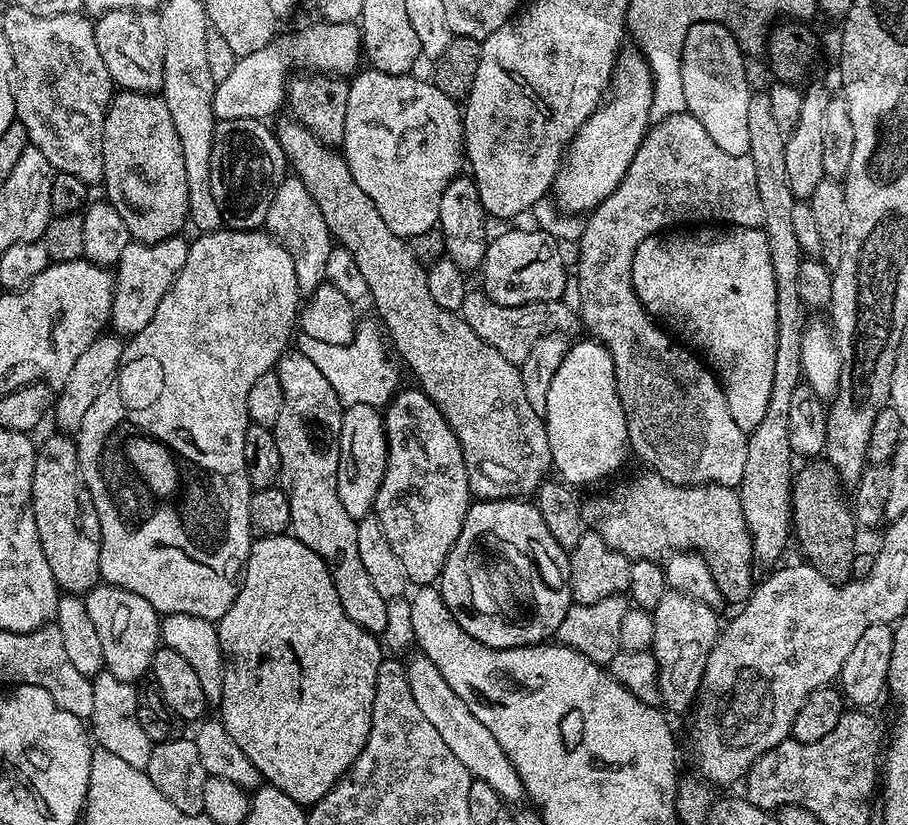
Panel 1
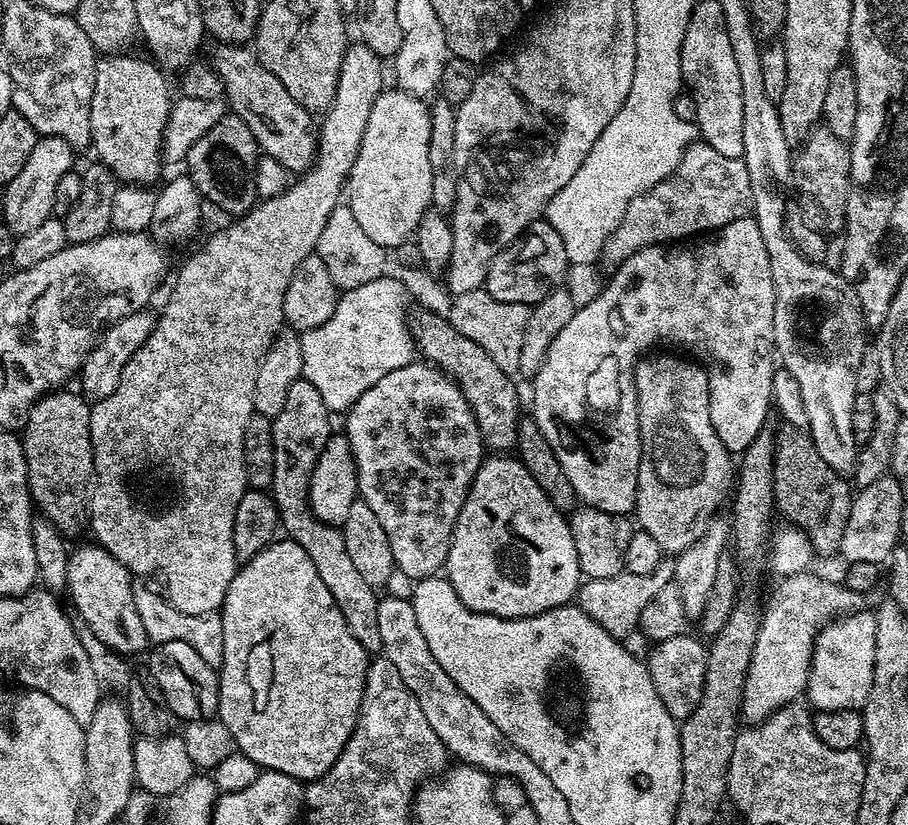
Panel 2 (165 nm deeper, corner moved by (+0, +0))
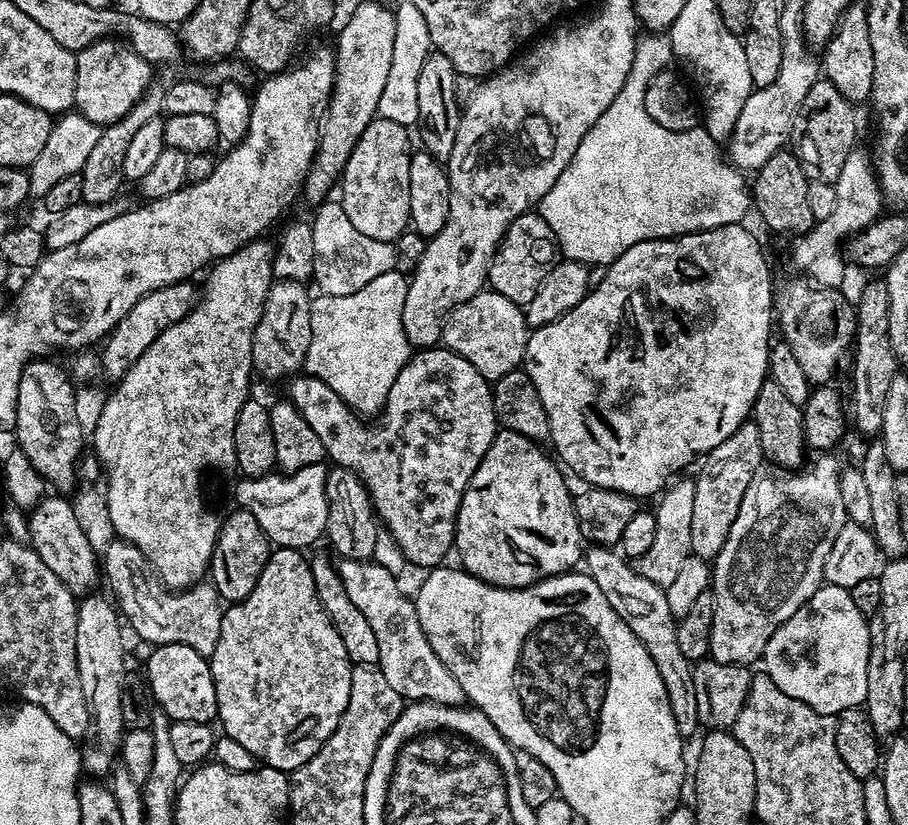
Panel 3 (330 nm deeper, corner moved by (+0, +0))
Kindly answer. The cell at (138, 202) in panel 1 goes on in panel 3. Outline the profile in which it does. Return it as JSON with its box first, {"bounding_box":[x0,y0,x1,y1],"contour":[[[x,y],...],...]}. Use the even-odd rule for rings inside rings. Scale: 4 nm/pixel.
{"bounding_box":[75,38,153,126],"contour":[[[109,38],[86,46],[86,50],[76,53],[75,111],[101,126],[118,122],[118,118],[125,116],[152,87],[152,72],[153,65],[134,54],[134,50],[122,40]]]}

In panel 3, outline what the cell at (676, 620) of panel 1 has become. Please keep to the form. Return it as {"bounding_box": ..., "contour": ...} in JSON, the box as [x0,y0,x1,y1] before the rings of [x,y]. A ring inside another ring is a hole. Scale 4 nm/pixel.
{"bounding_box":[690,422,765,562],"contour":[[[745,422],[730,438],[726,438],[726,442],[722,442],[722,446],[714,446],[714,450],[707,452],[702,463],[700,476],[695,477],[690,542],[692,555],[712,562],[722,546],[726,546],[726,534],[730,534],[730,526],[734,526],[734,518],[738,518],[738,506],[742,506],[742,494],[746,494],[746,486],[750,486],[750,482],[761,471],[760,464],[765,463],[758,426],[754,422]]]}

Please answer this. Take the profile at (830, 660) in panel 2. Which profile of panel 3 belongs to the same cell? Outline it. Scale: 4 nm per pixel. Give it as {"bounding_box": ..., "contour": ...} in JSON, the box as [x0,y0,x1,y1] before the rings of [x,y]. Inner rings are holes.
{"bounding_box":[762,583,870,717],"contour":[[[825,583],[813,594],[766,642],[766,650],[762,657],[763,671],[782,690],[782,694],[790,694],[790,698],[798,698],[798,702],[806,702],[814,710],[830,717],[837,717],[841,712],[851,708],[859,708],[867,701],[868,667],[870,666],[870,630],[868,625],[869,617],[854,606],[850,599],[847,588],[839,588],[830,583]]]}

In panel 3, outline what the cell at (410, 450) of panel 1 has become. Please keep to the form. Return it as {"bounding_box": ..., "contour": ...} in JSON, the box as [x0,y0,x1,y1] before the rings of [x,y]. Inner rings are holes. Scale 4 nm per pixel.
{"bounding_box":[286,346,498,570],"contour":[[[443,346],[417,351],[412,359],[406,362],[406,366],[402,366],[398,378],[394,378],[394,386],[390,386],[390,394],[386,398],[384,408],[380,411],[379,416],[371,422],[361,416],[359,412],[353,410],[349,404],[342,402],[342,398],[338,398],[338,394],[334,394],[334,390],[330,390],[330,386],[326,386],[326,382],[322,382],[318,378],[307,374],[297,374],[287,381],[286,387],[288,387],[287,399],[300,411],[302,418],[306,418],[306,422],[310,422],[314,434],[318,434],[318,439],[322,442],[327,459],[333,465],[348,468],[364,483],[364,488],[368,491],[368,496],[372,500],[372,507],[379,523],[390,534],[394,534],[394,542],[398,542],[398,546],[402,546],[402,554],[408,559],[409,565],[415,566],[417,564],[418,567],[424,568],[423,570],[441,567],[447,561],[444,559],[447,558],[448,552],[450,556],[456,542],[456,519],[460,513],[462,494],[468,489],[470,478],[474,478],[474,474],[478,470],[478,462],[482,462],[486,450],[492,448],[492,443],[498,431],[496,411],[492,401],[492,384],[487,378],[478,374],[478,370],[474,370],[474,366],[470,366],[470,362],[466,362],[466,358],[462,358],[458,353]]]}

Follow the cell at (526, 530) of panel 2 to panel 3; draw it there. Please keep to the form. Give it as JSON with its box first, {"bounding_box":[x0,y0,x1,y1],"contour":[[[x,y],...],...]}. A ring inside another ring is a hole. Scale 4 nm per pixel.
{"bounding_box":[454,430,582,588],"contour":[[[507,430],[497,431],[492,448],[486,450],[486,454],[482,458],[482,462],[478,462],[478,470],[474,474],[474,478],[470,478],[468,489],[462,494],[462,502],[460,503],[460,513],[456,519],[456,542],[454,545],[455,555],[460,555],[459,563],[463,565],[471,576],[477,576],[482,582],[493,584],[499,588],[525,588],[531,584],[537,584],[539,580],[545,580],[551,576],[557,576],[563,572],[573,571],[577,567],[576,564],[581,563],[582,548],[580,552],[580,544],[582,545],[582,537],[580,535],[580,527],[578,526],[578,518],[572,512],[573,493],[564,489],[563,471],[556,472],[557,465],[555,463],[548,464],[548,460],[544,456],[540,456],[539,447],[534,446],[533,441],[526,440],[522,434],[517,432],[509,432]]]}

